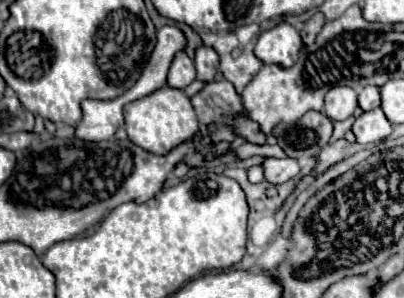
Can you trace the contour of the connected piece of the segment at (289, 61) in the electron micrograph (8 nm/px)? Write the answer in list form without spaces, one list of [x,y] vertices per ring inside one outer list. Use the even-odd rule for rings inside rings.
[[[280,23],[274,29],[268,29],[258,35],[254,53],[264,63],[292,67],[298,59],[300,49],[302,49],[300,33],[292,25]]]

